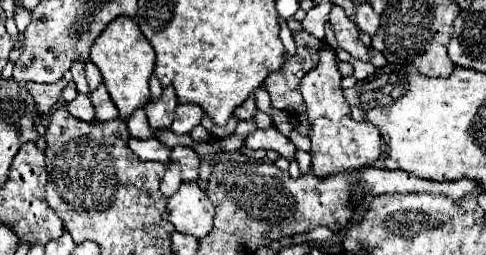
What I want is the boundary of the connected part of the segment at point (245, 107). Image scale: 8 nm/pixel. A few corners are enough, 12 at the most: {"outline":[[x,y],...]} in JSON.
{"outline":[[249,96],[235,108],[233,116],[239,120],[253,118],[257,110],[255,100]]}

